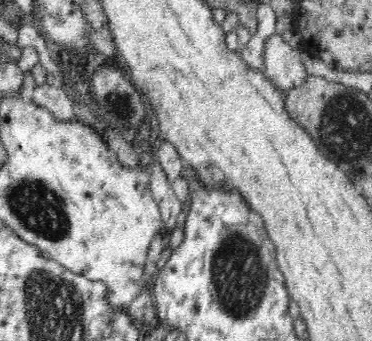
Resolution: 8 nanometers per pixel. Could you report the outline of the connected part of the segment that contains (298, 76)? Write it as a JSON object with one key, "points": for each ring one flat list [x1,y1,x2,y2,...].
{"points":[[276,32,266,40,263,49,264,74,270,77,278,88,291,89,301,85,309,76,301,63,295,44,285,43]]}

